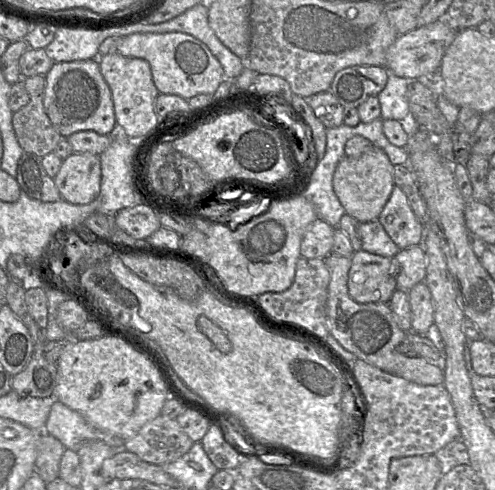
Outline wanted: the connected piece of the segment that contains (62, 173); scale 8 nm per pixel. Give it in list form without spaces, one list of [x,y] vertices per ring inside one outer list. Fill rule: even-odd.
[[[73,153],[63,160],[53,180],[63,200],[77,205],[89,204],[100,192],[100,157],[91,153]]]

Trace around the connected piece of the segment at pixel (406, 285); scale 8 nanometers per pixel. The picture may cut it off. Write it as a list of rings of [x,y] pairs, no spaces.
[[[421,245],[400,250],[393,257],[393,265],[398,290],[409,292],[426,277],[427,258]]]

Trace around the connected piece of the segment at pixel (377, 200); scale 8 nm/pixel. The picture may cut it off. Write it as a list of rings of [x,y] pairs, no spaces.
[[[374,145],[359,157],[343,156],[335,168],[332,185],[345,213],[359,223],[377,220],[395,186],[393,169],[386,153]]]

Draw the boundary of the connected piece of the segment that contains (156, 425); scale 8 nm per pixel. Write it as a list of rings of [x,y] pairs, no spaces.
[[[160,414],[143,425],[134,437],[124,440],[123,447],[126,451],[135,453],[146,462],[162,465],[183,456],[190,450],[193,443],[176,419]]]

